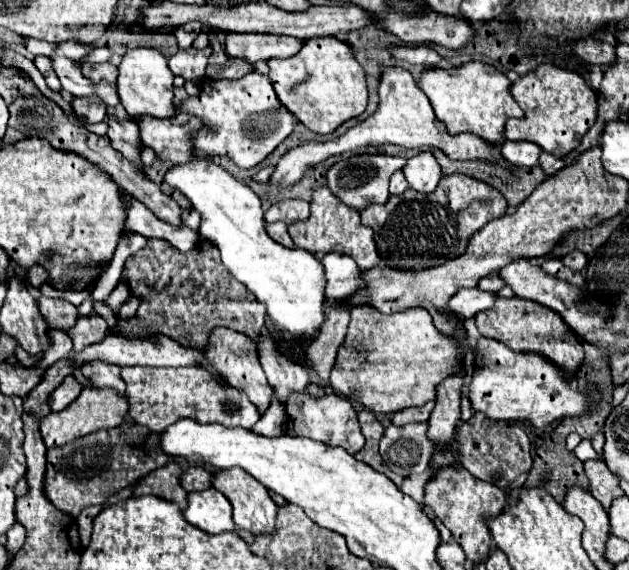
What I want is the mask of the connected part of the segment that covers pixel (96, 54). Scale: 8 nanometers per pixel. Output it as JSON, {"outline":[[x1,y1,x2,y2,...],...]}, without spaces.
{"outline":[[97,47,97,49,93,49,85,59,81,59,81,61,77,61,77,63,81,65,83,61,109,61,109,57,111,57,111,51,109,51,107,47]]}

